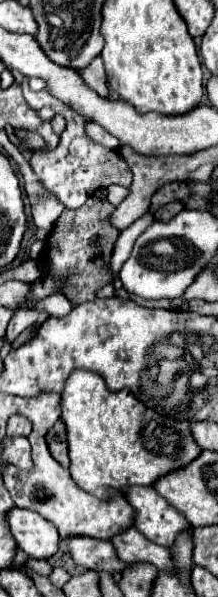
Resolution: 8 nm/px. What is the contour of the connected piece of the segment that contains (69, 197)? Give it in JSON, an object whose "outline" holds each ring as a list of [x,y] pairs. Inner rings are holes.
{"outline":[[[23,79],[21,89],[23,89],[23,97],[25,97],[25,101],[29,103],[31,109],[39,111],[41,107],[51,107],[57,115],[65,117],[67,125],[65,125],[65,131],[61,133],[59,147],[45,153],[45,155],[33,155],[31,161],[29,161],[35,175],[39,177],[41,185],[45,187],[45,191],[49,195],[53,195],[55,199],[59,199],[65,205],[65,209],[81,207],[93,195],[95,189],[105,189],[105,187],[109,187],[113,183],[125,185],[125,187],[131,185],[131,171],[129,171],[127,163],[121,159],[121,155],[117,151],[107,149],[103,145],[97,145],[85,135],[83,125],[87,121],[81,115],[73,113],[69,105],[65,105],[59,99],[51,97],[47,91],[39,91],[39,93],[31,91],[29,85],[27,85],[27,79]]]}

